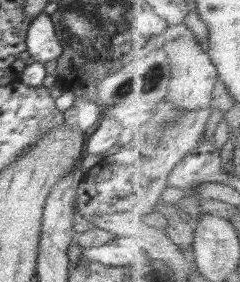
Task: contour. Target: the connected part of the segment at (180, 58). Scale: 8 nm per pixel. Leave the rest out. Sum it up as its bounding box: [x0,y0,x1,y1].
[164,23,221,110]

